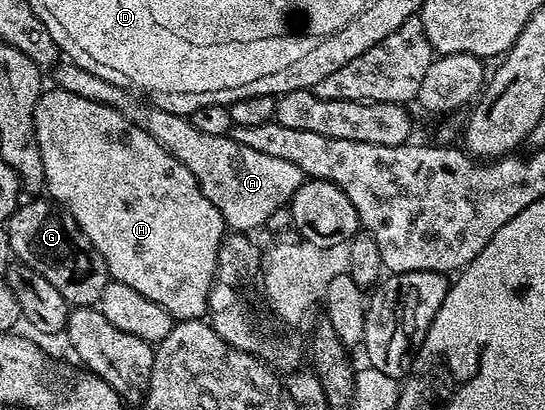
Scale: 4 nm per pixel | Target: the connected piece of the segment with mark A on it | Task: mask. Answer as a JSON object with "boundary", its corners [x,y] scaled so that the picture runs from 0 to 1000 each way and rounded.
{"boundary":[[[123,146],[105,149],[94,163],[92,180],[105,212],[121,224],[136,224],[136,234],[158,234],[158,244],[187,249],[207,259],[231,280],[246,305],[261,312],[290,351],[310,366],[328,395],[341,400],[371,468],[400,507],[411,529],[413,554],[433,566],[464,566],[483,554],[506,512],[527,505],[534,495],[539,468],[561,439],[561,427],[532,390],[510,390],[510,380],[486,380],[481,371],[466,371],[466,361],[451,361],[451,351],[437,351],[418,327],[385,332],[378,322],[363,322],[356,302],[336,278],[314,278],[308,268],[273,254],[255,237],[240,239],[229,212],[200,195],[183,180],[158,176],[147,161]]]}

